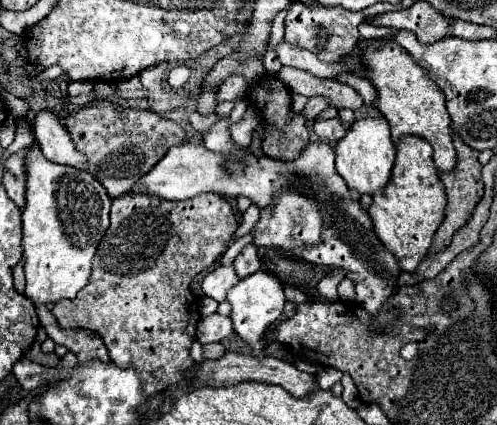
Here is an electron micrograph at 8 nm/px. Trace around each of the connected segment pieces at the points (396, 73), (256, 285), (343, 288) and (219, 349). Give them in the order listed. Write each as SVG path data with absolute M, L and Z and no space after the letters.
M378 39L370 41L370 51L366 53L366 77L372 81L372 85L378 91L378 103L376 107L390 123L390 133L394 143L398 145L402 137L416 135L426 139L434 149L434 161L436 169L440 173L448 173L456 169L456 151L452 147L452 129L450 129L450 115L446 111L444 95L440 89L432 83L432 79L426 77L426 73L410 61L406 51L398 47L398 43L390 41L386 45L378 43Z
M256 271L250 277L240 279L240 283L236 283L232 289L228 289L226 299L232 305L232 315L230 317L232 317L236 333L248 343L248 347L252 349L252 355L256 359L264 359L266 357L266 347L262 343L262 335L264 335L266 327L272 325L280 317L280 313L284 309L284 303L286 303L282 285L278 283L276 277L272 277L264 271Z
M344 279L344 281L338 285L338 295L340 295L340 299L342 299L342 301L354 301L354 299L356 299L354 281Z
M210 343L210 345L204 345L202 351L204 351L204 357L206 357L206 359L220 359L220 357L226 353L226 349L224 349L222 343Z

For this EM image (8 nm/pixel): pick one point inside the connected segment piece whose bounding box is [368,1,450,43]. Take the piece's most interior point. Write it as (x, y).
(429, 26)

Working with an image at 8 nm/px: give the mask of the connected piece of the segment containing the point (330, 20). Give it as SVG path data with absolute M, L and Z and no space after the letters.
M292 1L286 9L284 19L284 41L298 47L308 47L308 51L316 53L318 59L324 59L326 63L338 63L344 55L348 55L354 45L354 29L368 17L370 13L364 11L344 11L342 7L322 7L322 5L306 5Z

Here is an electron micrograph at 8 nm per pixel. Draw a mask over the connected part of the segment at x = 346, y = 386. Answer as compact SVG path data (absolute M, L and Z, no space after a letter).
M343 373L343 377L341 380L343 385L342 399L343 401L352 409L357 409L361 403L358 402L358 391L357 388L348 373Z

